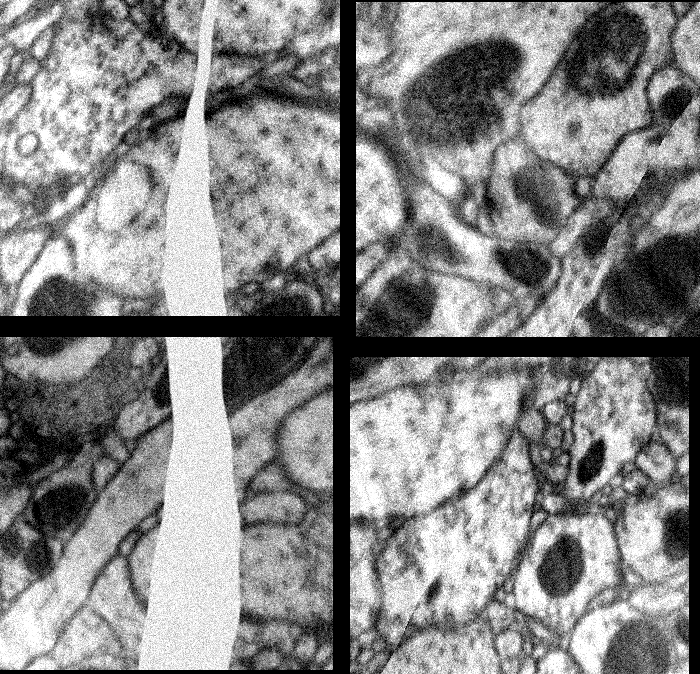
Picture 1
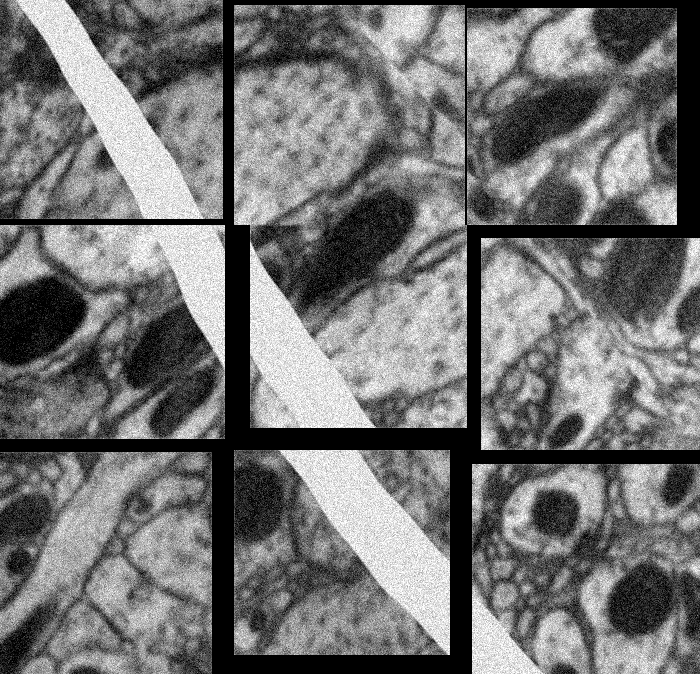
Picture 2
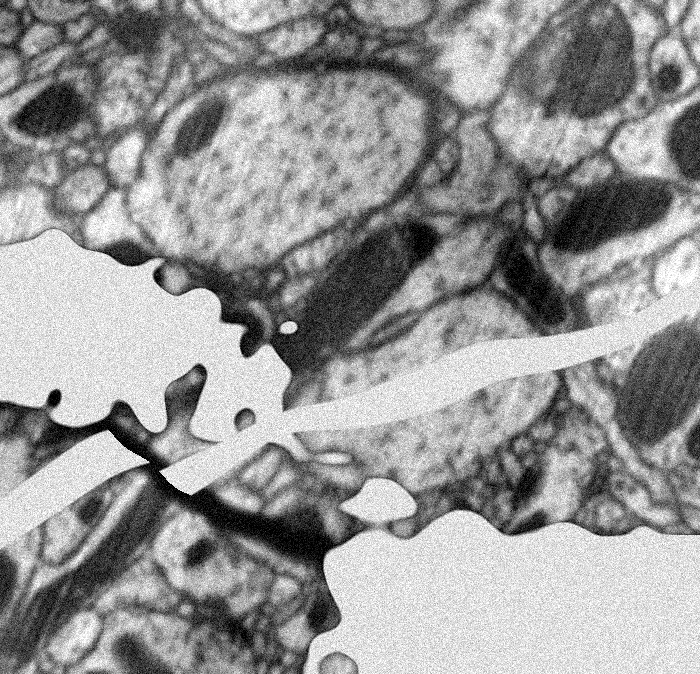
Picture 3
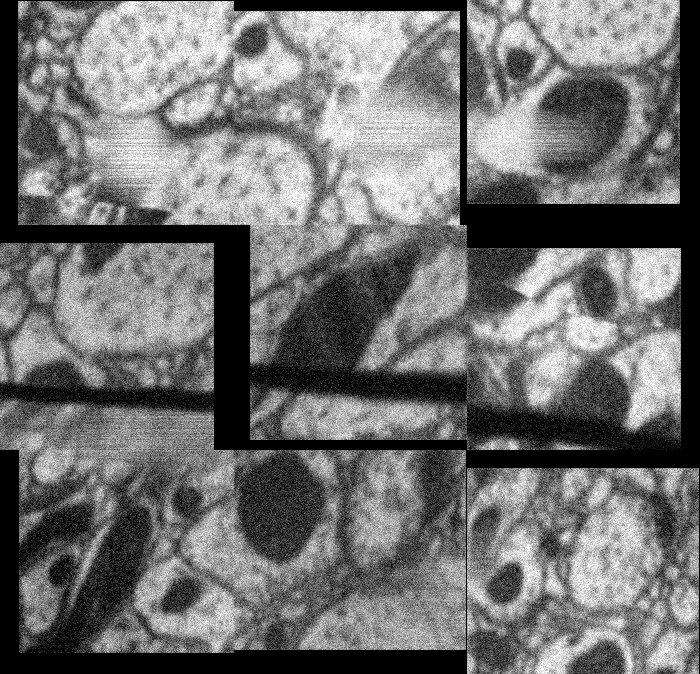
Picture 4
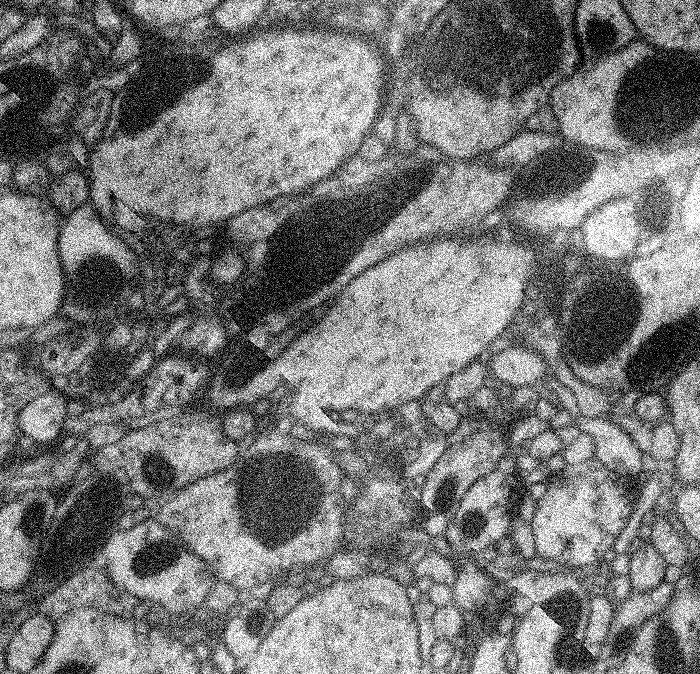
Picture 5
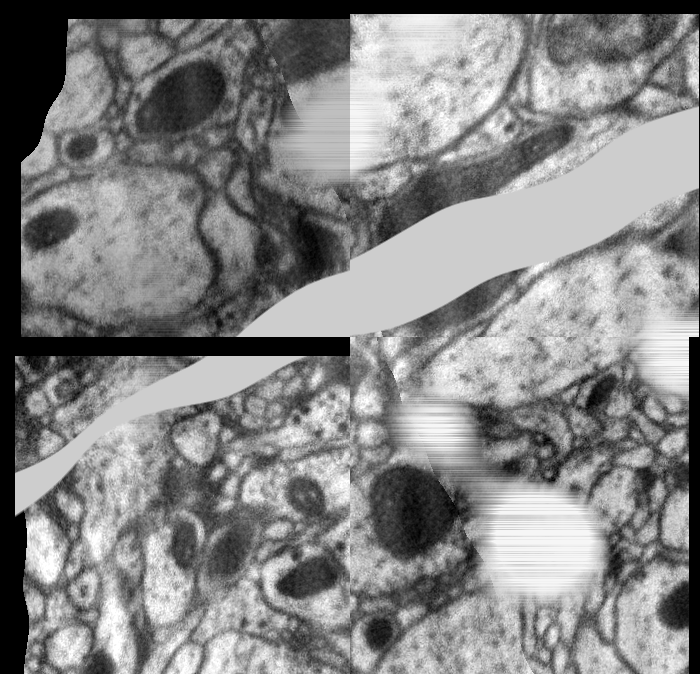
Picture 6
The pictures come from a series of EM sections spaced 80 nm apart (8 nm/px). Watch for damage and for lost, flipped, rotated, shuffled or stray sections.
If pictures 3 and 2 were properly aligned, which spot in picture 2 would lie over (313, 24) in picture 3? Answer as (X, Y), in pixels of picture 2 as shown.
(255, 18)

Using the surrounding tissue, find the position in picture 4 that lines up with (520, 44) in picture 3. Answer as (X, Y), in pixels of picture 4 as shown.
(383, 91)

